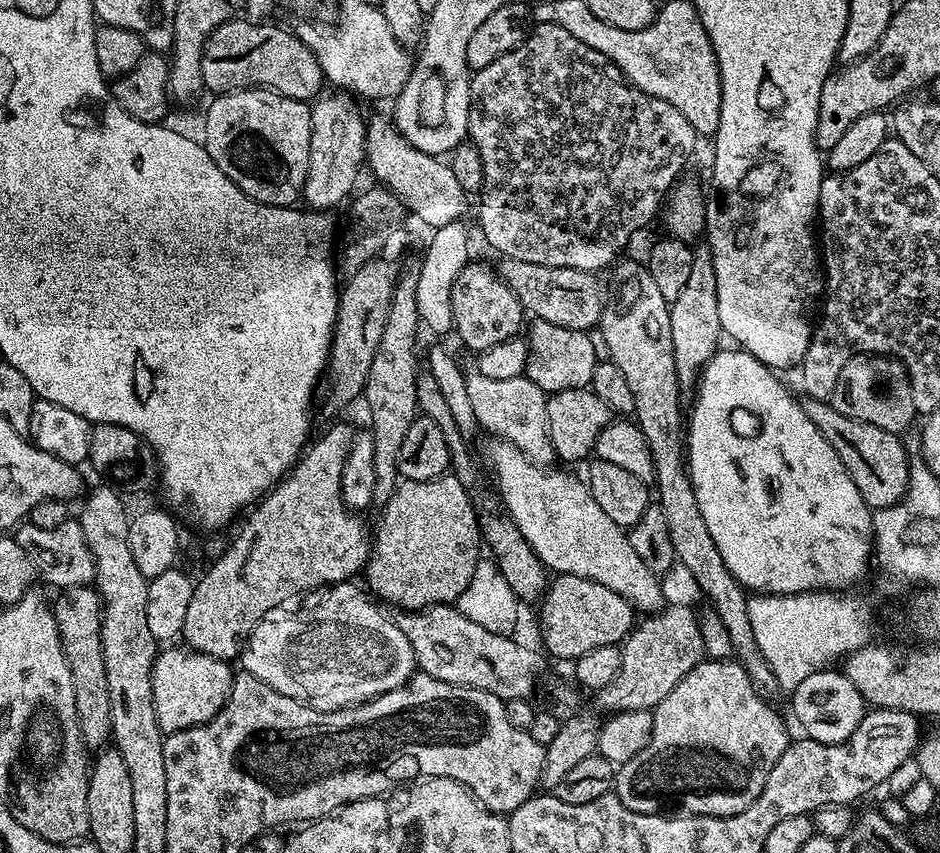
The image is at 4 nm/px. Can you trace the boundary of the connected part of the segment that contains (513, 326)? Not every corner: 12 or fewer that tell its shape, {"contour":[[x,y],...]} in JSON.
{"contour":[[469,262],[450,294],[452,326],[472,354],[526,320],[495,271]]}

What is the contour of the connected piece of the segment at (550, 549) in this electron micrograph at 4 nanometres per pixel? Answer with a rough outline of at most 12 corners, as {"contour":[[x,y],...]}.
{"contour":[[510,442],[484,456],[545,569],[598,582],[640,614],[661,577],[587,483]]}

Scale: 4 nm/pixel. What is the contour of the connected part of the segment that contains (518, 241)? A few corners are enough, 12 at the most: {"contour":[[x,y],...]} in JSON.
{"contour":[[562,26],[475,69],[480,232],[599,273],[698,141]]}

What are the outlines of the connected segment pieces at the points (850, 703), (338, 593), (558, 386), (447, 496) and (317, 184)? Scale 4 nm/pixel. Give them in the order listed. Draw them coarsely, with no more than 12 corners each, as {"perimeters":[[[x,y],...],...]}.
{"perimeters":[[[817,670],[790,694],[805,737],[848,740],[866,701],[843,671]],[[363,587],[274,606],[239,667],[323,712],[407,684],[406,634]],[[533,319],[524,376],[546,394],[589,387],[588,332]],[[451,474],[401,479],[367,591],[400,610],[459,601],[482,559]],[[351,95],[311,105],[302,200],[332,210],[366,164]]]}

